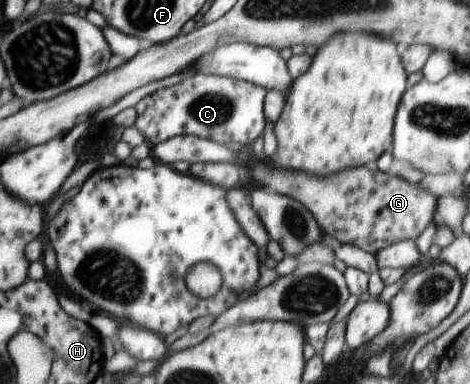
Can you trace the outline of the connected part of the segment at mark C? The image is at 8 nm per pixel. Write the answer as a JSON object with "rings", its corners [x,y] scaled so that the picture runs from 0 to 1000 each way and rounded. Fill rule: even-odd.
{"rings":[[[415,190],[377,219],[336,232],[309,250],[287,276],[291,281],[289,336],[326,378],[347,372],[379,352],[411,349],[466,372],[511,372],[517,380],[557,357],[568,331],[564,286],[570,232],[547,216],[506,208],[483,198]]]}

